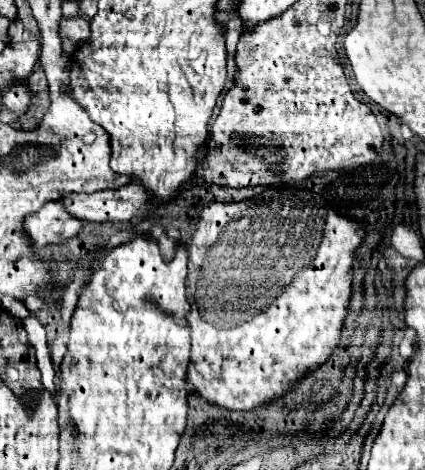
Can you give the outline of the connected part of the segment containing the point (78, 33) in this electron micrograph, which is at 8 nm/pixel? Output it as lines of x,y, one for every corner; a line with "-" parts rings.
84,17
62,19
60,21
60,35
82,43
82,41
86,41
90,37
90,23

